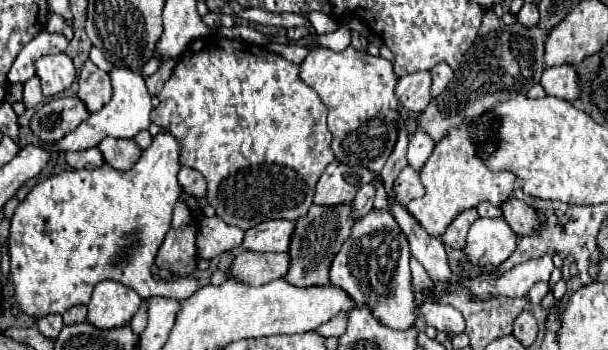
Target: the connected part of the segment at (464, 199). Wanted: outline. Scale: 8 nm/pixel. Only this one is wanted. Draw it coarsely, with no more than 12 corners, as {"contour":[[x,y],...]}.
{"contour":[[487,114],[449,128],[407,210],[441,236],[463,210],[501,204],[517,176],[477,154],[497,142]]}

